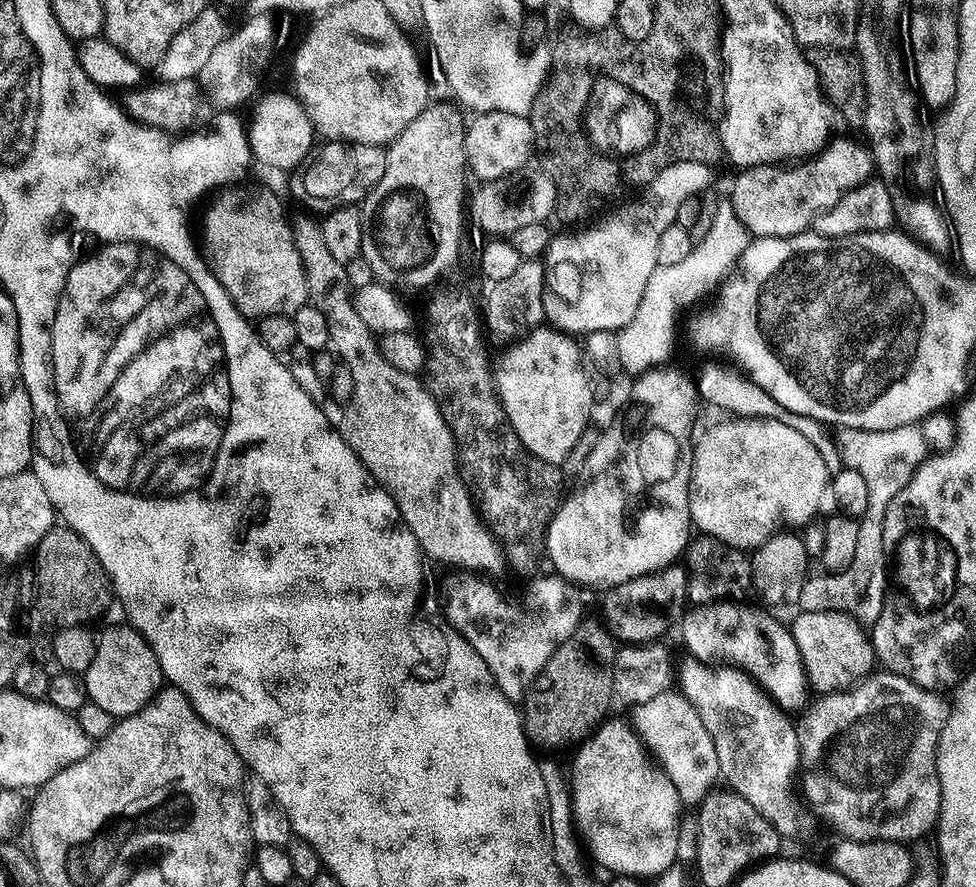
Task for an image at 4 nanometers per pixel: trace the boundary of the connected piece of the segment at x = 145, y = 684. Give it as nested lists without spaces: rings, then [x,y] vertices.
[[[127,623],[99,633],[94,650],[94,662],[82,673],[91,703],[102,706],[113,718],[123,718],[142,710],[165,687],[166,681],[158,666],[154,650],[142,638],[142,634]]]

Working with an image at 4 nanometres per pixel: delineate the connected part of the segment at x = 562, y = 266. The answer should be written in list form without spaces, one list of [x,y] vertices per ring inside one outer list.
[[[674,162],[653,175],[652,180],[643,189],[644,197],[641,200],[620,206],[625,208],[617,207],[615,209],[617,212],[609,220],[581,227],[579,231],[569,231],[572,232],[569,236],[553,235],[548,250],[542,257],[545,267],[544,314],[547,323],[569,334],[616,332],[626,327],[630,318],[634,318],[634,310],[638,310],[638,302],[642,302],[642,290],[646,290],[650,274],[654,274],[654,270],[658,267],[656,255],[660,235],[666,231],[666,226],[676,223],[678,210],[682,202],[686,202],[686,198],[700,196],[711,186],[712,172],[714,168],[711,164]]]

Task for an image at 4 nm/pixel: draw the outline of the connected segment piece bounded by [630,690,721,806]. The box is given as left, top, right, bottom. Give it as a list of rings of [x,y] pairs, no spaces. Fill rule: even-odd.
[[[669,690],[658,694],[656,698],[650,698],[648,702],[635,705],[631,712],[632,731],[640,737],[641,744],[654,757],[655,763],[664,769],[670,782],[674,782],[674,790],[678,792],[681,805],[700,805],[708,797],[709,792],[717,787],[721,774],[718,766],[718,750],[714,750],[714,738],[710,738],[710,730],[702,726],[702,718],[698,718],[698,710],[694,710],[694,706],[690,706],[688,699],[679,691]]]

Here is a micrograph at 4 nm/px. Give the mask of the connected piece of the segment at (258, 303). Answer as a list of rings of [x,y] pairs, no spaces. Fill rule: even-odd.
[[[256,184],[249,188],[236,187],[240,186],[217,191],[212,205],[204,212],[202,252],[206,263],[234,306],[249,321],[255,322],[270,314],[292,317],[308,303],[308,287],[289,217],[284,217],[284,208],[270,189]]]

